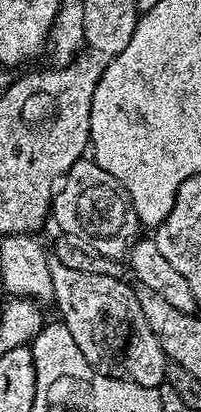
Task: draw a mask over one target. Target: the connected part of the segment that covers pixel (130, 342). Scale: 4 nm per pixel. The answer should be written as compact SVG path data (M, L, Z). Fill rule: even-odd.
M51 258L50 273L52 275L53 306L58 306L61 322L66 324L68 333L72 333L72 341L80 345L80 353L84 353L84 361L92 365L94 371L108 375L112 379L125 379L128 383L145 387L161 388L166 381L166 354L157 337L148 329L148 321L144 317L144 309L140 309L140 301L136 297L134 287L126 284L125 278L113 279L92 273L76 273L76 269L68 269L68 265L60 265L60 261Z

